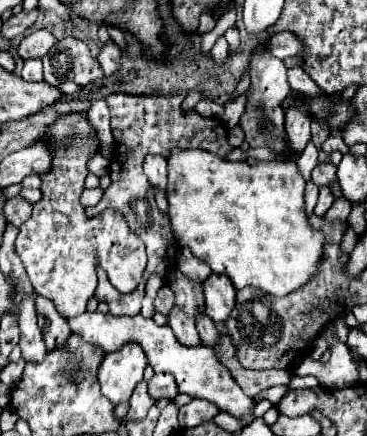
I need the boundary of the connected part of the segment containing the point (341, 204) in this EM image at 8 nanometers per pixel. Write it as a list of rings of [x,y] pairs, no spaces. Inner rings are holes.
[[[345,197],[335,199],[335,203],[331,205],[331,215],[333,215],[333,219],[337,219],[337,221],[345,221],[347,215],[349,215],[349,211],[351,211],[351,203],[349,203]]]

